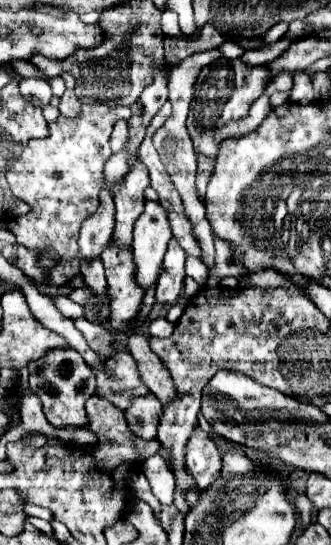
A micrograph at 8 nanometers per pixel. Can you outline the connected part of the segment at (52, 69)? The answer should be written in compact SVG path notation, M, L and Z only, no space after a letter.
M36 56L34 60L32 60L48 78L54 78L54 76L60 76L60 72L62 72L62 62L56 62L56 60L46 60L46 58L42 58L42 56Z

